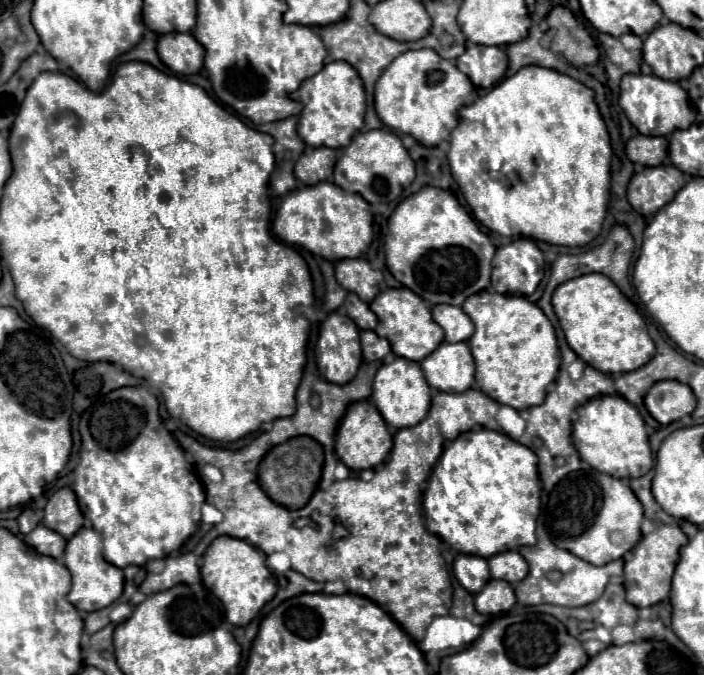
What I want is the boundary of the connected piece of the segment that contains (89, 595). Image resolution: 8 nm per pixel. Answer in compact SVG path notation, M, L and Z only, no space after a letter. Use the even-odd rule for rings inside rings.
M81 528L81 532L77 532L73 538L67 540L63 562L73 576L73 588L71 588L67 598L77 610L95 612L95 610L101 610L101 608L113 604L121 596L121 592L123 592L123 570L109 564L103 558L101 534L95 532L93 528Z

